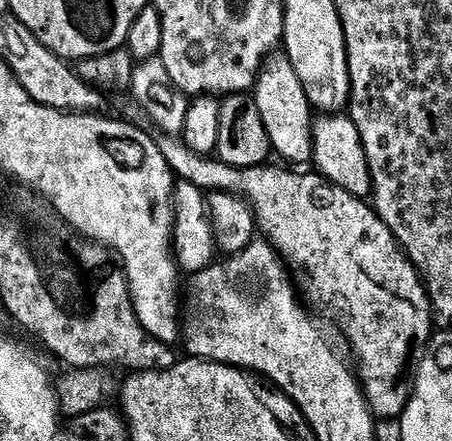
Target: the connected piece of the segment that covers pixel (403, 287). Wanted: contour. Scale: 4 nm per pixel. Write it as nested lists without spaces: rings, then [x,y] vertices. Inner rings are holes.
[[[157,132],[155,134],[156,146],[158,151],[162,151],[162,155],[166,159],[166,163],[172,168],[173,174],[180,181],[192,181],[198,188],[205,191],[219,191],[222,193],[235,193],[247,201],[248,206],[252,209],[252,214],[256,217],[256,223],[259,232],[266,238],[268,244],[276,248],[281,258],[292,260],[291,268],[298,272],[304,273],[304,277],[308,280],[308,293],[316,301],[321,301],[324,305],[333,305],[338,312],[344,316],[344,333],[348,336],[348,341],[352,344],[352,349],[356,352],[356,361],[360,364],[358,368],[358,376],[361,385],[364,387],[364,398],[368,400],[368,405],[372,408],[373,414],[377,418],[392,417],[399,418],[404,408],[408,406],[408,398],[410,396],[410,365],[408,369],[408,356],[411,355],[412,349],[427,350],[428,342],[434,336],[434,322],[432,320],[432,308],[430,307],[430,299],[428,292],[424,289],[424,283],[420,272],[412,266],[412,260],[404,254],[400,244],[396,241],[396,236],[390,231],[390,227],[386,227],[386,223],[382,223],[382,219],[377,215],[375,208],[365,198],[355,197],[346,191],[342,191],[342,187],[331,185],[327,179],[321,177],[315,171],[293,171],[291,168],[275,169],[272,163],[265,163],[258,167],[246,167],[245,169],[235,169],[226,163],[222,163],[219,159],[209,159],[208,157],[199,157],[194,151],[190,151],[190,147],[186,147],[183,140],[173,139],[169,134]]]

